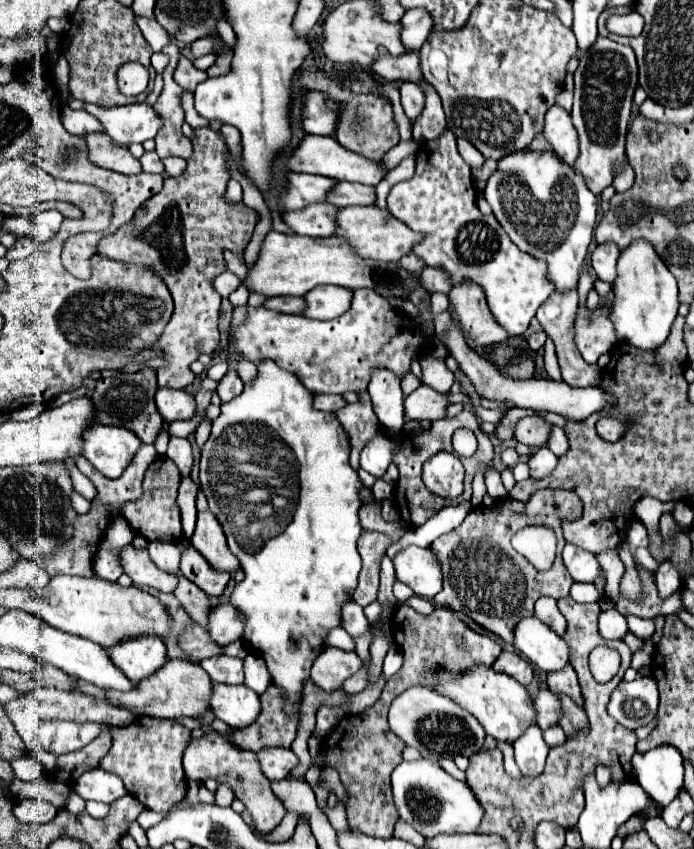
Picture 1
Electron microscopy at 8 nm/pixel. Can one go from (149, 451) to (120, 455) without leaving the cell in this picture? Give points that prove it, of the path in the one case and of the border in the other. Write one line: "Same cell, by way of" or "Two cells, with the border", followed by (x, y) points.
Two cells, with the border (81, 456), (86, 458), (104, 477), (118, 479), (132, 462), (137, 450), (143, 444)

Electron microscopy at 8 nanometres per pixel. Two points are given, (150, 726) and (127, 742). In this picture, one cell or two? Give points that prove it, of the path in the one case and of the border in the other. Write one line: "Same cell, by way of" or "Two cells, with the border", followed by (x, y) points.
Same cell, by way of (142, 741)

